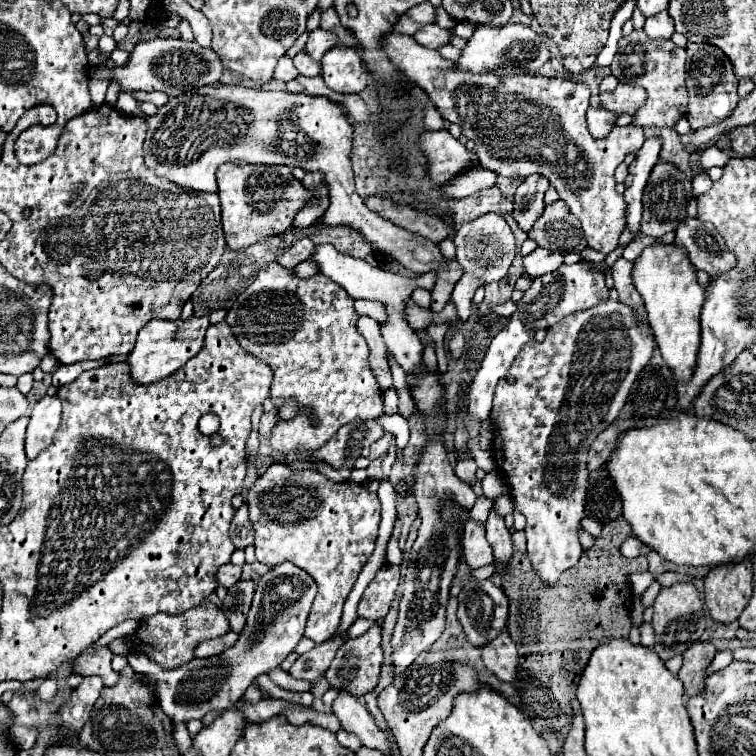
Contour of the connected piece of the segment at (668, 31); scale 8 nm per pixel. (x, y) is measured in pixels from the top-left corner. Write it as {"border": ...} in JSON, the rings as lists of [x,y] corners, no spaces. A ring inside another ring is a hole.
{"border":[[[664,10],[664,12],[656,14],[656,18],[648,18],[646,20],[644,32],[650,38],[672,38],[672,34],[674,34],[674,22],[668,16],[668,12]]]}

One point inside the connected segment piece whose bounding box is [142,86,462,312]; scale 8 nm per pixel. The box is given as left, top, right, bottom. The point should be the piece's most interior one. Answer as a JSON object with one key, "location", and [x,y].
{"location":[191,135]}

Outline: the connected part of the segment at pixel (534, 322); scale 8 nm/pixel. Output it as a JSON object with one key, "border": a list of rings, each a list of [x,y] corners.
{"border":[[[576,262],[576,264],[562,264],[558,270],[548,272],[540,278],[534,278],[530,288],[522,294],[520,302],[516,302],[516,312],[508,318],[506,326],[494,336],[490,342],[490,348],[474,374],[474,380],[470,382],[468,388],[468,410],[470,414],[480,422],[488,420],[490,410],[492,410],[492,398],[494,398],[494,388],[496,382],[508,372],[510,364],[514,362],[516,354],[520,354],[522,346],[532,340],[534,330],[538,328],[550,328],[556,322],[564,320],[570,314],[582,312],[586,308],[596,306],[598,302],[608,298],[608,288],[604,284],[604,274],[600,270],[592,270],[586,262]]]}

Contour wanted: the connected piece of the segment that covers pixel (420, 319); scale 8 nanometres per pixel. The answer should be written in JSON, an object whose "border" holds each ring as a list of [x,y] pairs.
{"border":[[[408,300],[408,308],[406,308],[406,318],[408,318],[408,322],[412,324],[412,328],[416,328],[416,330],[422,330],[426,324],[430,324],[430,322],[434,322],[434,324],[438,324],[438,314],[432,314],[430,310],[424,310],[424,308],[418,308],[412,300]]]}

